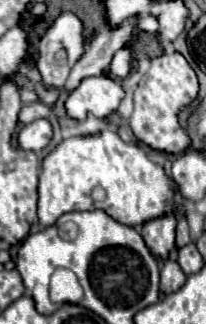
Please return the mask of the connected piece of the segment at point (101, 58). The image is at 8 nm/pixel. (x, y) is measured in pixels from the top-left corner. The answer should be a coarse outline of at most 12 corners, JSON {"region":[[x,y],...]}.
{"region":[[140,19],[100,31],[72,67],[64,89],[72,91],[84,77],[102,75],[112,55],[132,37]]}

